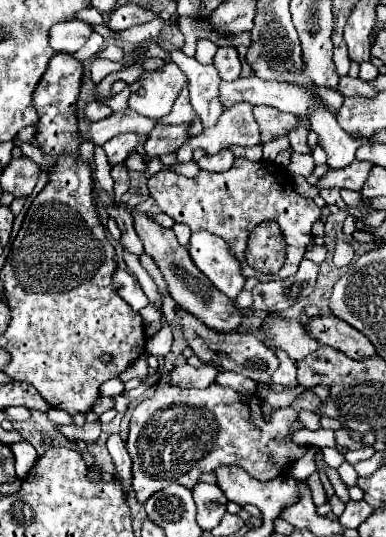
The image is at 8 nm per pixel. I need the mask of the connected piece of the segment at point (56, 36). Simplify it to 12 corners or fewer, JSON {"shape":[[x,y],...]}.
{"shape":[[79,19],[51,27],[55,51],[73,55],[87,43],[93,27]]}

